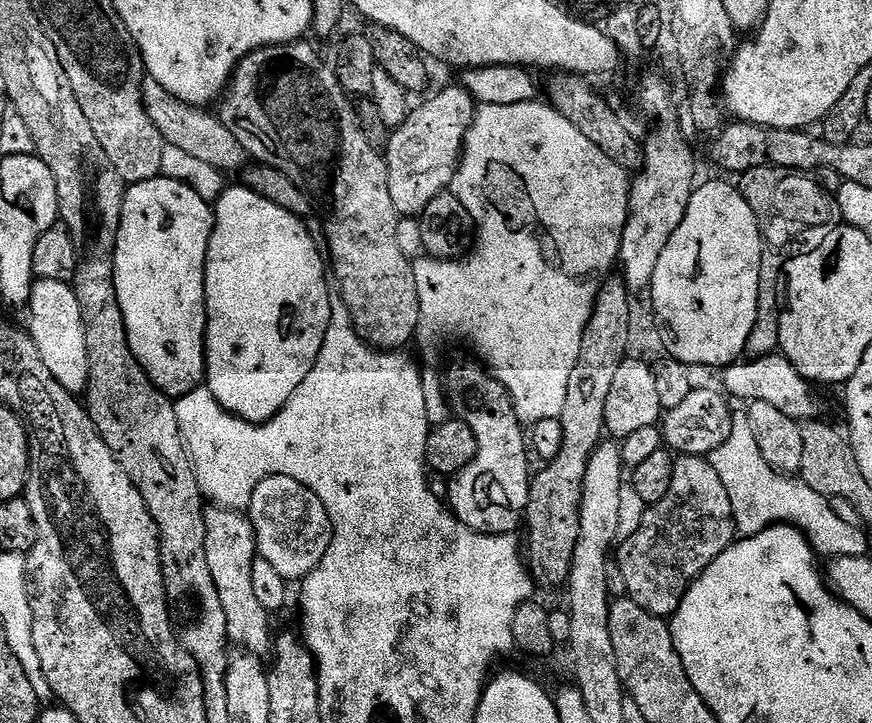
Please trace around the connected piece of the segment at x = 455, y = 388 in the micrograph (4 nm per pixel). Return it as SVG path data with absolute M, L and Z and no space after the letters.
M476 364L454 365L448 380L446 376L443 381L451 411L457 417L466 418L470 430L474 430L478 438L478 454L474 462L451 481L447 503L470 530L486 536L502 536L515 533L528 510L530 444L506 386L487 367Z

